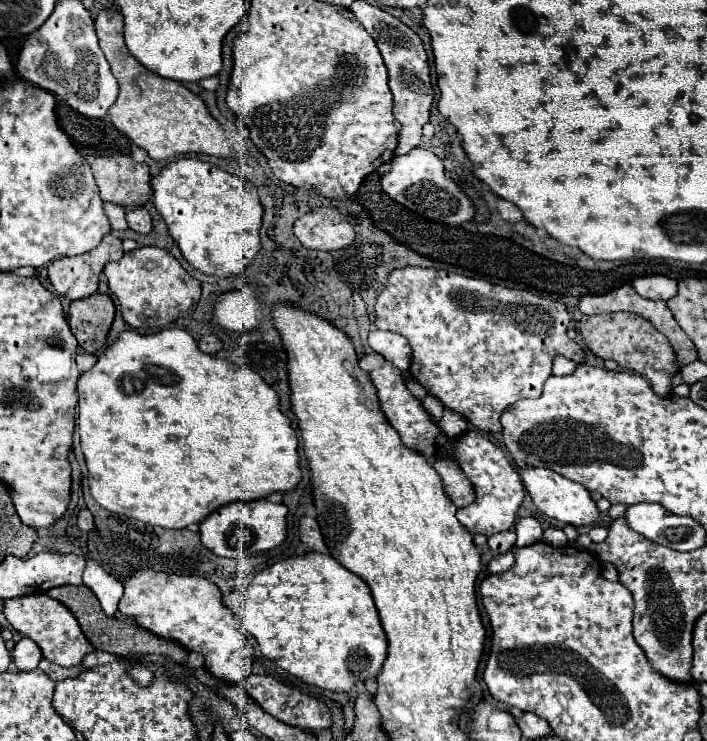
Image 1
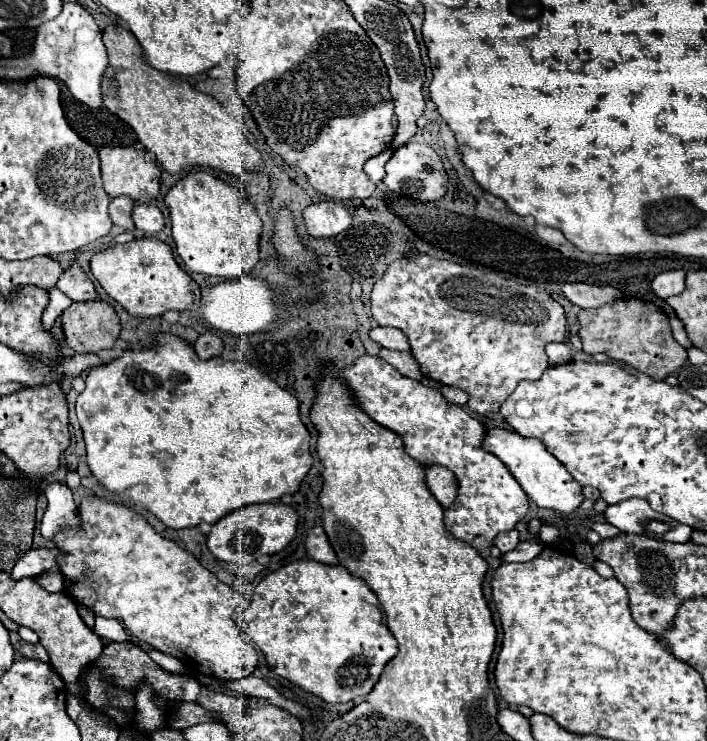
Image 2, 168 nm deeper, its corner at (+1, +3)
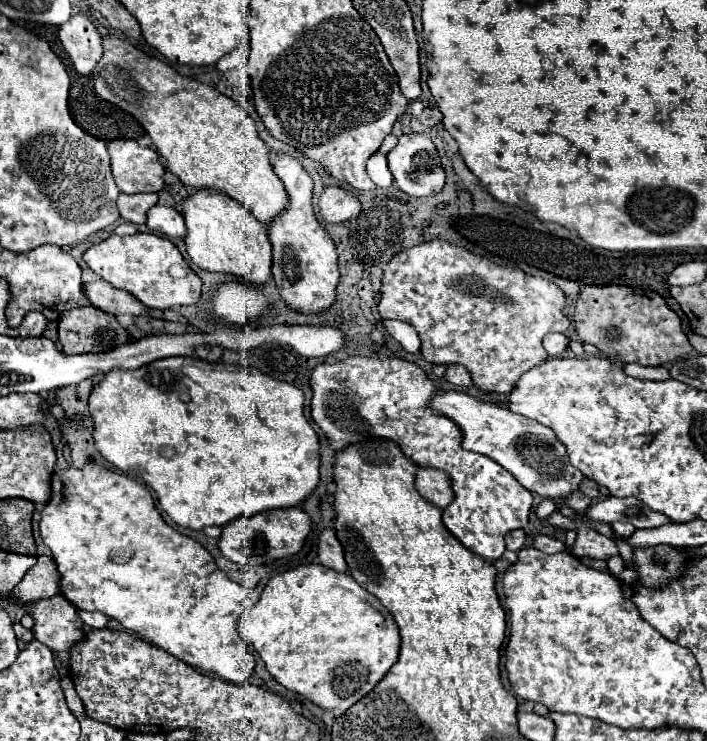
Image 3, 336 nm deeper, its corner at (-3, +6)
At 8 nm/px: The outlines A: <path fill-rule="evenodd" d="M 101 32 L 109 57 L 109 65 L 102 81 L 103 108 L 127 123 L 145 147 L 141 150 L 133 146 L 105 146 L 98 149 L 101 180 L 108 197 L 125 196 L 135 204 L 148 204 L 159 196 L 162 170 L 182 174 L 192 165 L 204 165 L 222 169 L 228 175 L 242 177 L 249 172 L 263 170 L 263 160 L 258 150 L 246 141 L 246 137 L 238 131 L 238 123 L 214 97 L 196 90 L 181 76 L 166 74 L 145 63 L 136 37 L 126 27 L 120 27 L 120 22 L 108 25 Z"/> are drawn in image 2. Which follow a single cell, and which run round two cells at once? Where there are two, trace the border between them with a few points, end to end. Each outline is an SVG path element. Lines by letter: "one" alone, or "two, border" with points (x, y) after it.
A: two, border (144, 149), (152, 155), (161, 170)

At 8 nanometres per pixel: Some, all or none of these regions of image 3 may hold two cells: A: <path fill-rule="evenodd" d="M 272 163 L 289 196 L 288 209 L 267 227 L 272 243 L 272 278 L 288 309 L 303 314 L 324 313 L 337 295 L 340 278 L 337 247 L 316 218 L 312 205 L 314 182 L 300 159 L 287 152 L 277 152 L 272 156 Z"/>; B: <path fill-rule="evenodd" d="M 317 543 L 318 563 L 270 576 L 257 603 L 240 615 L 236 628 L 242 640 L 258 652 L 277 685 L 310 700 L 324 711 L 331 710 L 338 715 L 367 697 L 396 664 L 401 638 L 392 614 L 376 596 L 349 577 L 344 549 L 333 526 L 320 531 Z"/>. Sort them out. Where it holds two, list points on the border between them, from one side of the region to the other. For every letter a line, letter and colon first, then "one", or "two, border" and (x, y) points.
A: one
B: two, border (317, 563), (337, 572), (345, 572), (347, 574)

